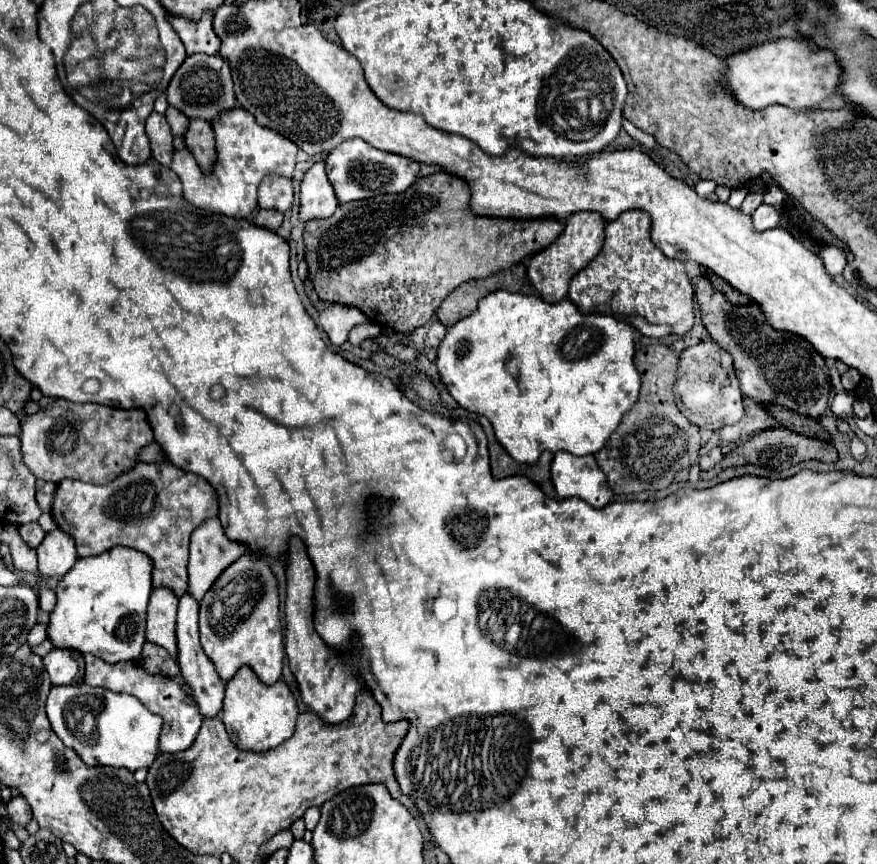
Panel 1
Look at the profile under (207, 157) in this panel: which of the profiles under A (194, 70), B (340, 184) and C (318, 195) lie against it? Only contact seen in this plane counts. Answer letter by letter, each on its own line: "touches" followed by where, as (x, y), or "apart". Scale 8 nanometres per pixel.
A: touches (200, 118)
B: apart
C: apart

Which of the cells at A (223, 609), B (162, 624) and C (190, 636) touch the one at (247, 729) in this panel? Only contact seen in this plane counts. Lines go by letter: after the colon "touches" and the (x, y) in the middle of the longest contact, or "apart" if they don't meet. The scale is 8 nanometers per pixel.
A: touches (255, 675)
B: apart
C: touches (223, 699)

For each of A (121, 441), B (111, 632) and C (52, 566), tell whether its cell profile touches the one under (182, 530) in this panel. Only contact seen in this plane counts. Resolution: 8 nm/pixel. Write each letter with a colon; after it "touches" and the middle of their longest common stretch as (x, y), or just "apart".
A: touches (95, 483)
B: touches (127, 547)
C: touches (72, 539)

